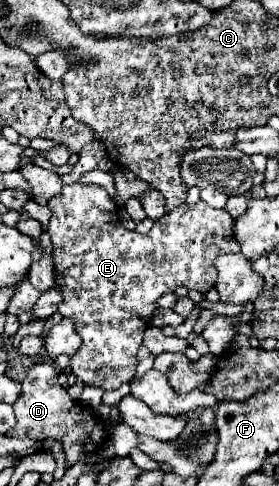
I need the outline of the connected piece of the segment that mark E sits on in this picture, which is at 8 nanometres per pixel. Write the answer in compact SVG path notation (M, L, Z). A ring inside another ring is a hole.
M67 184L63 192L49 200L51 220L47 232L55 246L55 272L63 278L63 302L59 314L63 318L71 318L75 322L75 330L83 338L79 352L71 358L73 374L91 386L101 386L105 390L113 390L123 382L131 382L135 366L137 366L137 350L143 342L143 332L153 322L153 312L157 310L157 300L163 294L175 292L177 286L187 286L189 290L207 292L211 288L211 278L217 278L217 268L213 260L221 254L239 252L237 240L233 238L233 218L227 210L215 210L205 202L195 202L193 206L177 206L173 212L159 218L149 234L137 234L123 228L117 206L113 198L95 184ZM99 370L109 370L109 376L97 376Z

